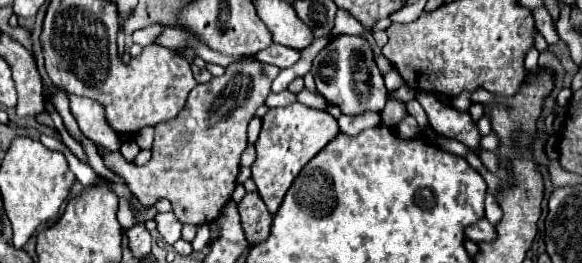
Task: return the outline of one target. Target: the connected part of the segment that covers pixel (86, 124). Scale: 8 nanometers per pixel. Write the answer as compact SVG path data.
M68 94L68 100L70 100L70 112L78 122L78 128L96 146L100 156L102 150L110 152L120 150L122 142L116 136L116 132L108 126L108 122L104 122L104 110L102 106L98 106L98 102L72 94Z

